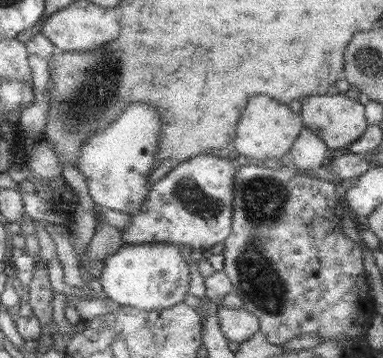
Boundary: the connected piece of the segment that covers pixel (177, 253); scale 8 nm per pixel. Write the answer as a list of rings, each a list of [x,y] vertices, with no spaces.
[[[147,242],[143,244],[123,245],[109,261],[107,261],[104,277],[101,279],[106,297],[121,303],[123,306],[132,306],[142,311],[162,311],[175,308],[187,301],[193,287],[193,273],[189,259],[183,255],[181,246],[168,242]]]

